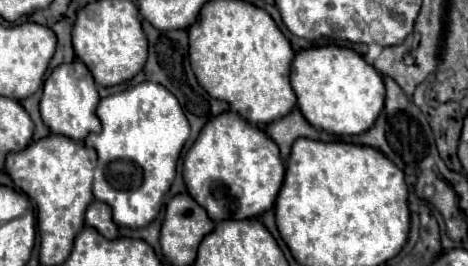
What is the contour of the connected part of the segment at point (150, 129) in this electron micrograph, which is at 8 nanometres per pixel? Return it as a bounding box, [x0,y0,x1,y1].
[83,82,189,228]

